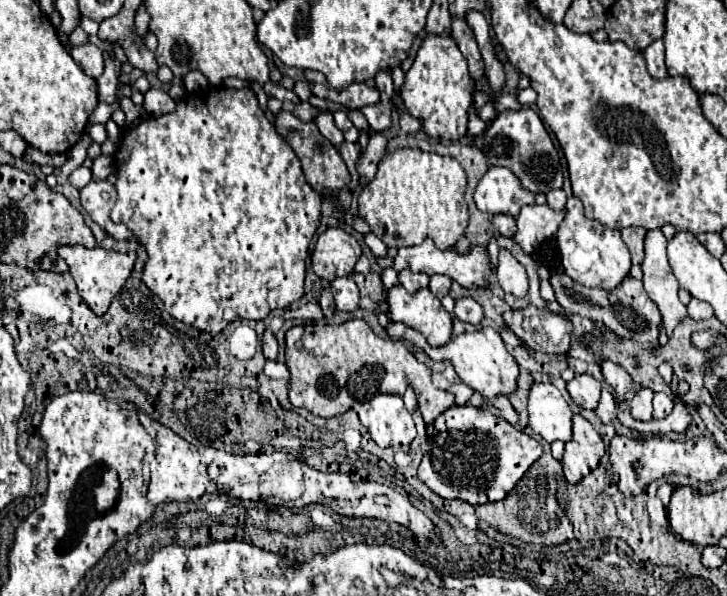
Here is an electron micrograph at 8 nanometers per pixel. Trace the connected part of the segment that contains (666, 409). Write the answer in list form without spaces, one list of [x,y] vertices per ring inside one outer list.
[[[655,393],[655,397],[653,397],[653,417],[663,419],[671,413],[671,409],[673,409],[673,399],[665,393]]]

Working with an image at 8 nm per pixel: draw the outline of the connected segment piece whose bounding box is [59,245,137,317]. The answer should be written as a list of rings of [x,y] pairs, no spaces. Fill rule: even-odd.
[[[63,245],[59,249],[59,255],[67,261],[67,265],[71,269],[71,275],[73,275],[73,279],[77,283],[81,299],[99,317],[109,309],[113,297],[117,295],[117,291],[129,279],[131,271],[133,271],[133,265],[135,265],[135,259],[137,259],[135,251],[131,251],[131,253],[117,253],[117,251],[105,251],[101,247],[87,249],[83,245]]]

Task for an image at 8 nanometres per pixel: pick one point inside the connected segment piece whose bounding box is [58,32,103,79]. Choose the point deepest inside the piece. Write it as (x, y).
(89, 58)

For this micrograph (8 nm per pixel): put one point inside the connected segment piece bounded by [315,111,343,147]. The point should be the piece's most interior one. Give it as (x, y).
(324, 121)

